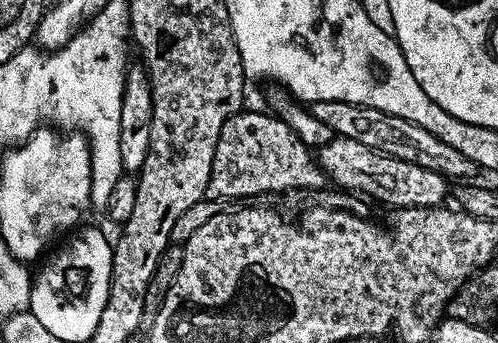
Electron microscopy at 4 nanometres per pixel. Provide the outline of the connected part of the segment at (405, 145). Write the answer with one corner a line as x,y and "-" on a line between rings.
317,100
310,102
307,107
315,119
325,123
334,136
354,139
365,144
371,150
385,154
387,157
401,159
402,162
417,163
418,166
430,170
437,170
443,177
456,181
467,181
479,168
471,159
454,150
449,143
437,139
432,132
423,127
409,123
400,116
389,115
387,112
377,111
376,108
365,108
364,105
345,103
341,100

